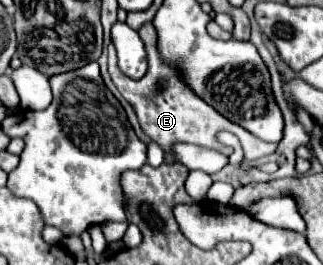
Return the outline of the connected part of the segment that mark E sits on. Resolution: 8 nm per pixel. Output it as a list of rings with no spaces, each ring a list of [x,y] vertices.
[[[153,22],[143,24],[139,28],[139,36],[141,36],[141,40],[143,40],[143,44],[147,48],[147,56],[149,56],[149,70],[147,70],[147,74],[141,80],[133,80],[133,78],[125,76],[119,70],[119,66],[117,66],[117,56],[115,56],[113,48],[109,50],[109,74],[111,74],[111,80],[117,86],[117,90],[123,94],[123,98],[135,108],[137,118],[141,122],[141,128],[145,130],[145,134],[153,142],[157,142],[163,150],[169,150],[175,142],[201,144],[201,146],[209,146],[209,148],[215,148],[215,150],[231,156],[233,148],[223,146],[217,140],[217,134],[221,130],[227,130],[227,132],[233,132],[239,138],[243,150],[245,150],[245,158],[247,160],[257,160],[257,158],[269,156],[269,154],[273,154],[277,150],[277,144],[263,142],[257,136],[253,136],[251,132],[247,132],[245,128],[241,128],[239,124],[235,124],[231,120],[225,120],[225,116],[221,116],[205,100],[201,100],[187,86],[187,82],[175,82],[175,68],[165,64],[161,54],[159,54],[159,50],[157,50],[157,32],[155,32]]]

